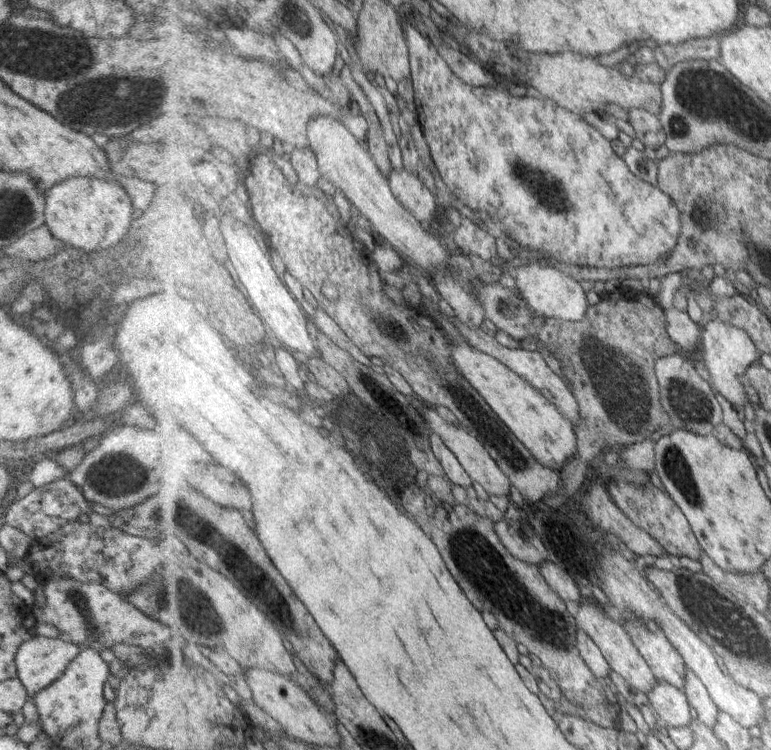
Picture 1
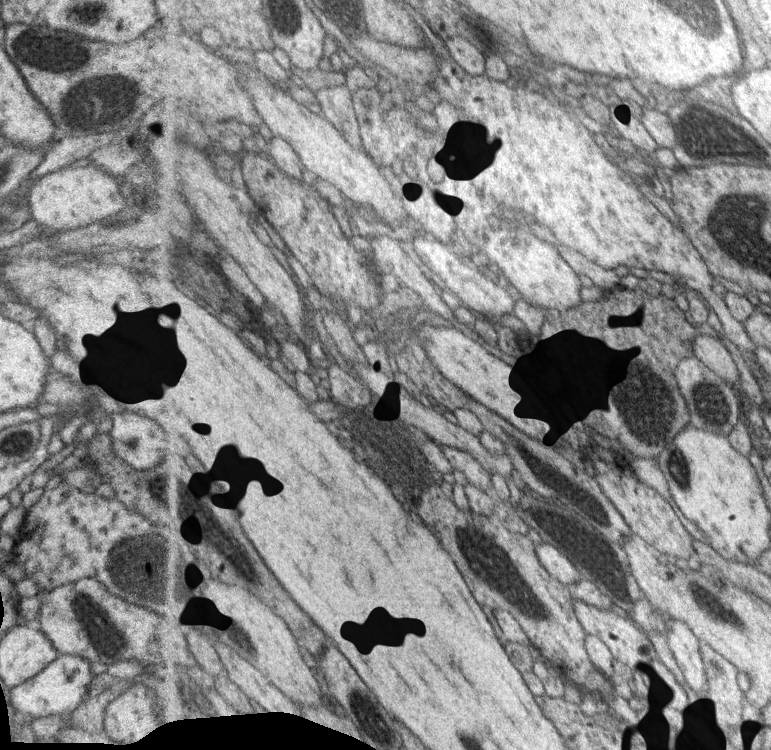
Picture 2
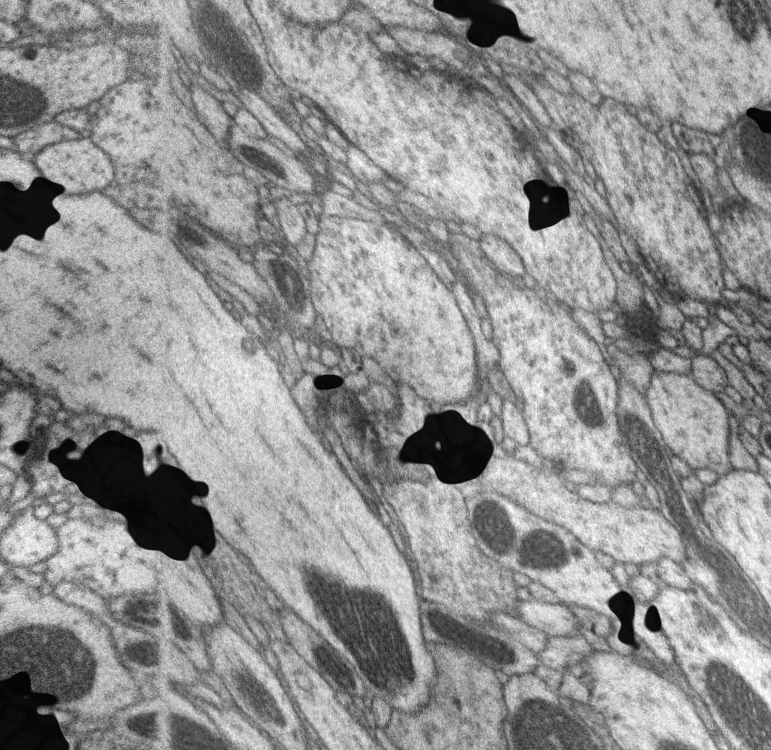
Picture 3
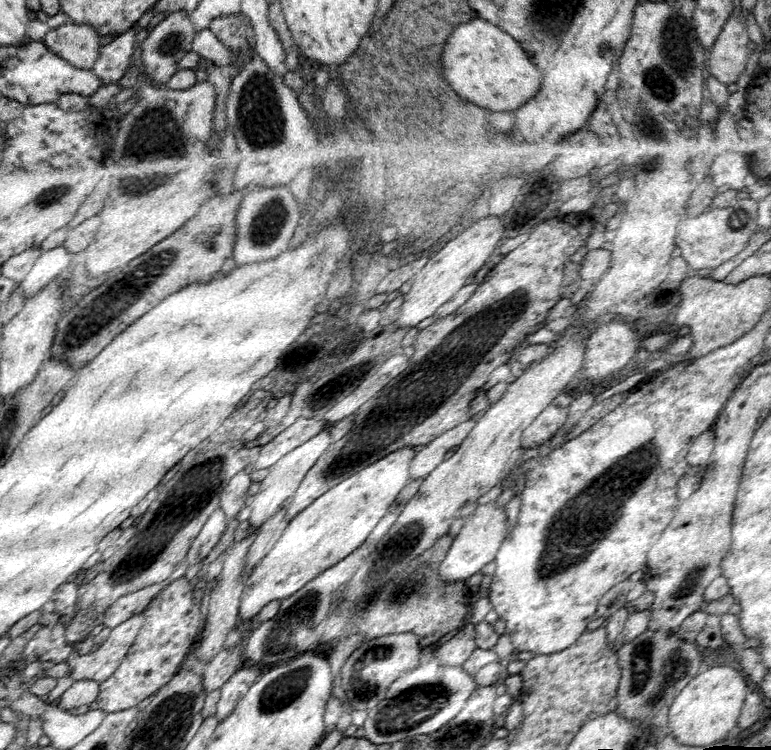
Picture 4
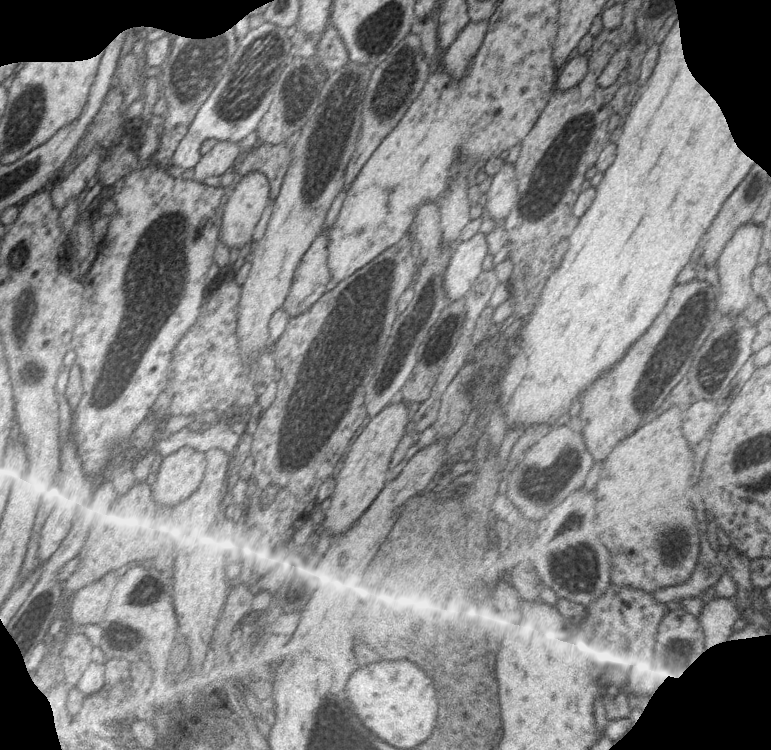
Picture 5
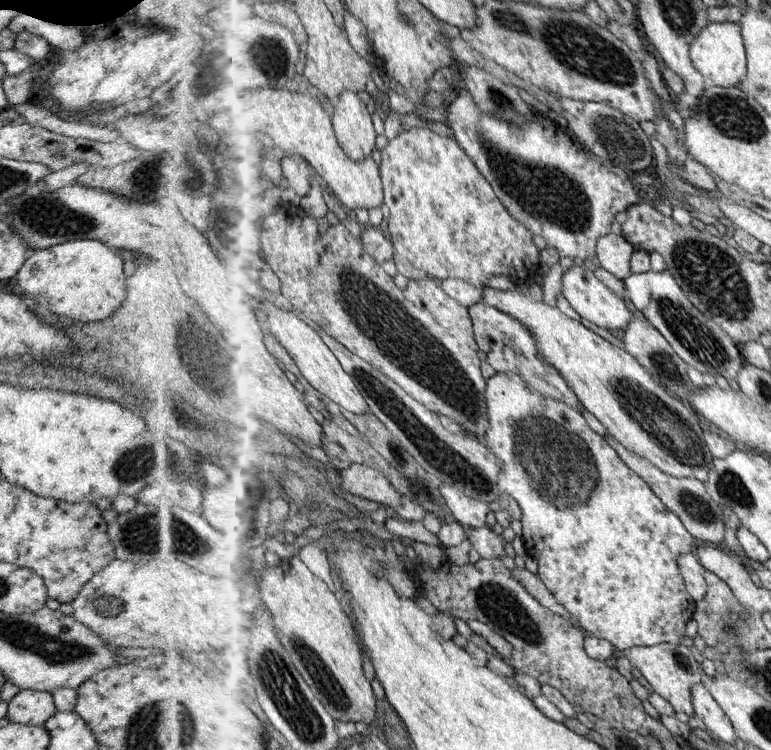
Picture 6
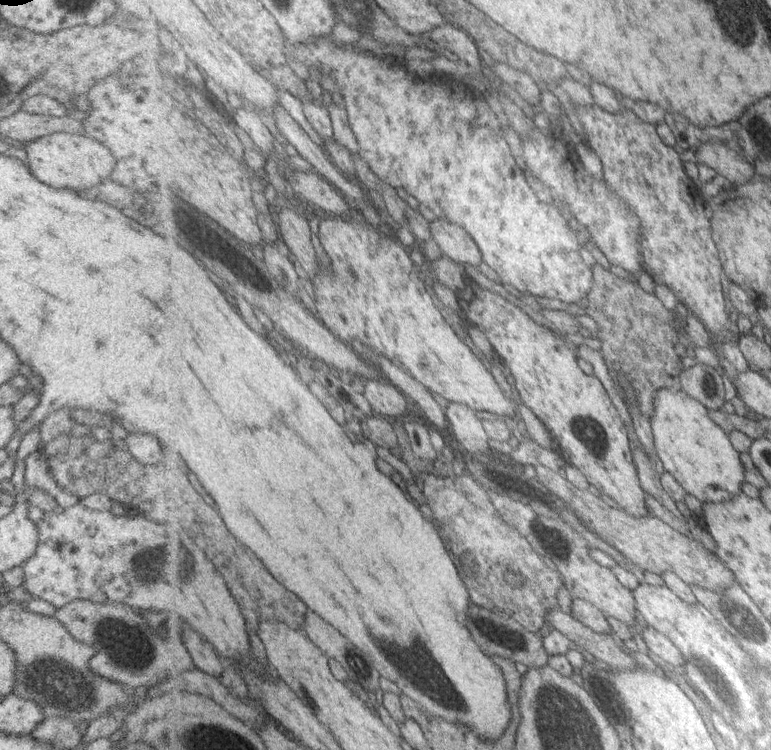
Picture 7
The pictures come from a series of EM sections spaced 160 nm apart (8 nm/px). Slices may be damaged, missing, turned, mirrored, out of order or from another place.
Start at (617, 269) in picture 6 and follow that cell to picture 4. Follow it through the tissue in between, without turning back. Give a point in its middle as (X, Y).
(456, 652)

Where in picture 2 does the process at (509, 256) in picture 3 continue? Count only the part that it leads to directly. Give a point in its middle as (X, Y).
(428, 210)

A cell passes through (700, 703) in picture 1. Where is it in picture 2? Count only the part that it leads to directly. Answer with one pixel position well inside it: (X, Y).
(685, 645)

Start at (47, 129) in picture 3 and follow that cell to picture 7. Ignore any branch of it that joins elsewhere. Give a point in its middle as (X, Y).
(25, 127)

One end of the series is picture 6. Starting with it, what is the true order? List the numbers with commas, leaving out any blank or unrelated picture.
6, 5, 4, 1, 2, 7, 3

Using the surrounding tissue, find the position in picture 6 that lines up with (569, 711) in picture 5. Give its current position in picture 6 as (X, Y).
(5, 462)

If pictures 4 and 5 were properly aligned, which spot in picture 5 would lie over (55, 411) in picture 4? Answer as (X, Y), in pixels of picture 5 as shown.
(695, 250)

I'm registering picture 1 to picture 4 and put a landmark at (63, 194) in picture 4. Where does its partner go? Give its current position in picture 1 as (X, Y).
(196, 682)

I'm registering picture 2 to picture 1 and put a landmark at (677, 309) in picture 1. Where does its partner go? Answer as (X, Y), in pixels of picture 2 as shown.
(690, 311)

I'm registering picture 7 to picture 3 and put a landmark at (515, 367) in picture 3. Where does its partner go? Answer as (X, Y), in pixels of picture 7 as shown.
(504, 363)

